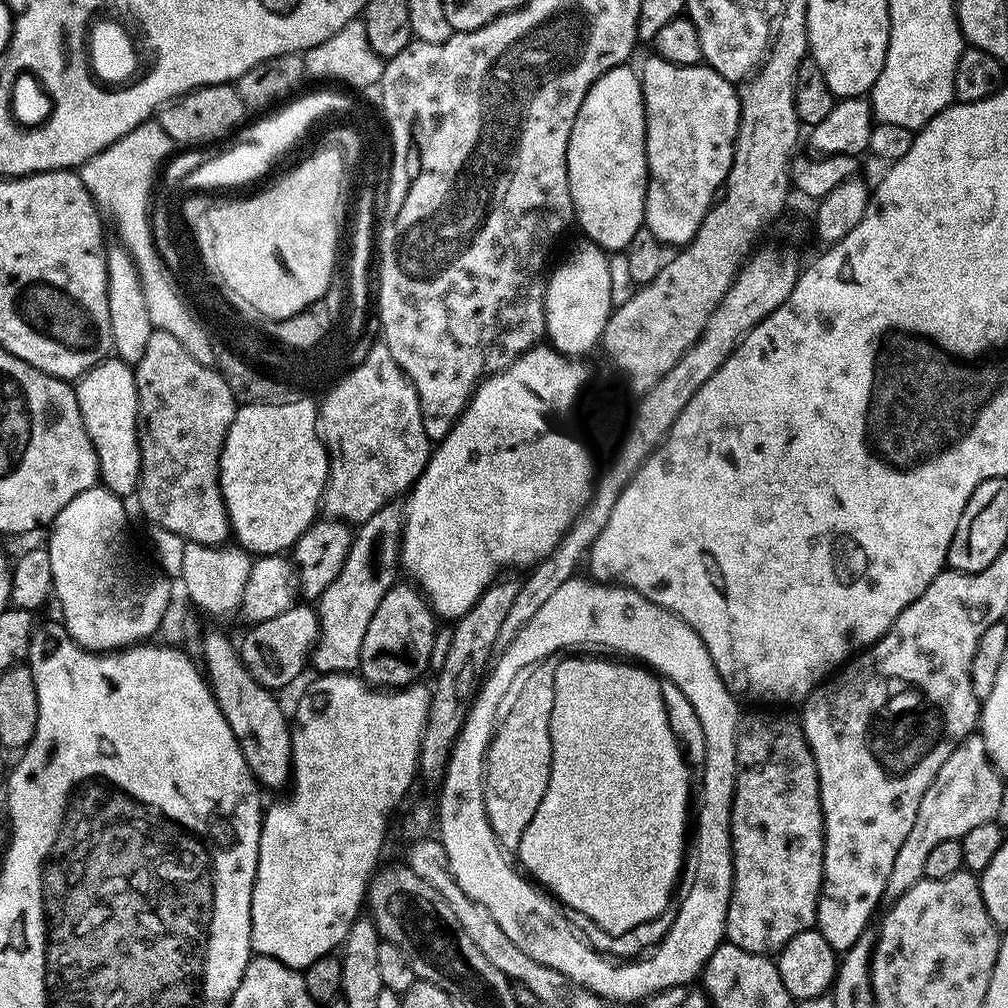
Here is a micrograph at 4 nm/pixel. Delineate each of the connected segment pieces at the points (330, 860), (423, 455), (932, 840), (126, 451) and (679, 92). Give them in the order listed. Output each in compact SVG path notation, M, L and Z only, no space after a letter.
M326 672L315 677L317 680L305 690L300 696L300 701L296 704L296 713L293 711L290 716L290 723L292 726L292 775L290 777L290 789L292 793L289 794L285 800L276 800L272 805L267 805L266 811L262 816L262 823L260 825L260 845L258 846L258 866L256 867L256 881L254 882L254 890L252 891L252 951L257 956L269 956L278 962L282 962L286 966L303 970L311 966L314 962L318 962L318 958L335 953L341 947L346 938L346 934L350 930L350 926L361 915L360 903L364 900L364 891L368 888L368 879L372 876L372 871L376 868L376 863L380 860L380 851L384 848L384 835L388 832L388 819L392 816L392 811L399 806L404 800L404 795L412 788L412 779L415 781L418 776L418 769L416 763L418 762L418 750L422 742L422 730L426 726L426 718L430 710L430 702L432 701L432 693L429 685L424 682L417 682L407 685L395 690L381 690L368 683L367 680L361 678L356 674L349 674L346 672Z
M376 342L353 372L345 380L338 380L327 389L328 397L318 404L320 439L328 451L328 477L322 512L325 517L342 520L349 526L359 526L378 514L382 506L393 503L411 489L428 464L430 441L422 426L418 394L394 358L390 358L390 350L384 343Z
M978 734L967 736L954 754L942 762L942 770L938 770L934 782L930 782L926 794L922 794L918 818L914 818L914 826L906 842L902 842L902 852L894 858L895 875L904 876L905 885L916 883L918 876L912 871L923 869L924 856L930 854L938 842L961 840L974 826L993 823L1004 804L1004 784L1005 777L992 765L984 739Z
M119 358L106 359L79 377L74 387L86 434L90 434L98 458L99 483L116 496L131 497L140 486L140 443L136 429L138 390L133 365L125 364Z
M658 55L649 56L644 69L641 67L638 72L644 95L644 141L648 159L644 227L666 246L687 246L695 240L706 214L717 203L718 193L728 183L740 125L740 94L737 85L703 62L694 66L674 66L674 62L666 62Z

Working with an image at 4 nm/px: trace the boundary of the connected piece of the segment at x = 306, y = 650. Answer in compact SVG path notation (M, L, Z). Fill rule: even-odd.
M297 602L290 610L253 624L247 630L249 632L238 640L238 647L250 674L262 686L281 690L294 683L303 674L304 667L309 667L312 648L320 637L320 618L315 607Z

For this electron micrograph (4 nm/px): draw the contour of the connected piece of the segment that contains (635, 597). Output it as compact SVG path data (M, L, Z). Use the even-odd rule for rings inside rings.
M591 578L580 579L562 582L556 593L538 609L538 614L534 614L534 618L522 626L518 638L514 638L506 651L495 657L476 699L472 701L468 724L490 723L500 703L509 699L522 674L548 656L564 654L569 650L602 648L608 644L610 651L621 652L624 655L621 657L631 657L633 661L655 670L665 681L672 680L673 686L688 699L700 723L700 732L704 735L704 789L700 792L700 813L694 816L696 837L693 840L691 837L686 852L686 876L692 881L688 884L688 893L668 933L661 938L660 945L653 950L649 960L640 960L637 964L615 964L610 957L595 952L568 925L567 918L563 916L565 913L531 879L512 869L500 844L504 848L519 849L522 838L520 796L516 796L516 800L508 800L508 796L504 796L504 780L508 780L508 788L512 788L512 792L520 792L520 748L508 748L508 752L516 752L516 756L508 760L504 776L500 776L500 752L486 752L484 800L480 797L478 769L456 763L449 767L439 789L438 839L446 850L448 865L458 886L462 886L462 890L470 894L474 902L490 910L490 915L497 920L498 926L502 926L502 931L511 938L514 946L530 954L534 962L542 962L542 966L558 970L566 979L572 981L575 976L696 974L725 939L724 923L732 897L732 799L736 793L736 731L742 711L736 705L739 704L737 697L732 695L726 682L722 682L702 638L698 638L696 631L682 622L682 618L650 602L632 588L611 582L597 582Z

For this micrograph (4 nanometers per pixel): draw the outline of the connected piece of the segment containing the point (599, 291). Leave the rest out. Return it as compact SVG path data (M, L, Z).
M584 242L581 248L574 249L556 269L551 269L546 292L544 331L551 347L563 356L587 357L587 352L603 341L606 322L611 318L614 307L610 294L608 258L609 253L603 248Z

